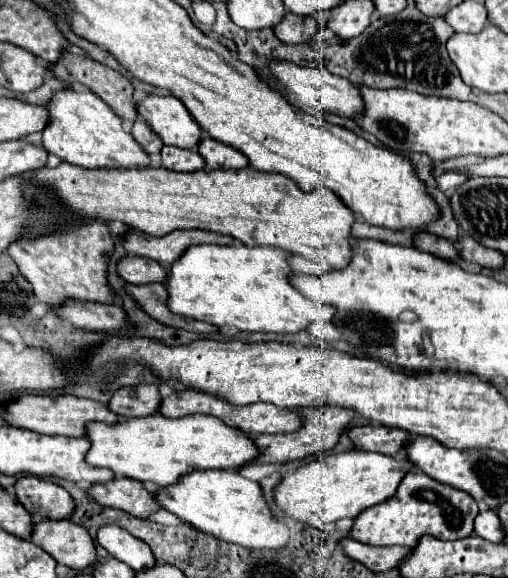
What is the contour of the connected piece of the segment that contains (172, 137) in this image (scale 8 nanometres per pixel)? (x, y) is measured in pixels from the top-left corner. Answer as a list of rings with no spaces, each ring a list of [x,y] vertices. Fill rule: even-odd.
[[[149,94],[145,100],[137,102],[137,112],[151,124],[151,130],[169,146],[177,146],[177,148],[185,148],[185,150],[193,150],[197,148],[197,144],[201,142],[201,128],[195,124],[195,118],[189,114],[189,110],[185,108],[185,104],[171,96],[171,98],[163,98],[163,96],[155,96]]]

